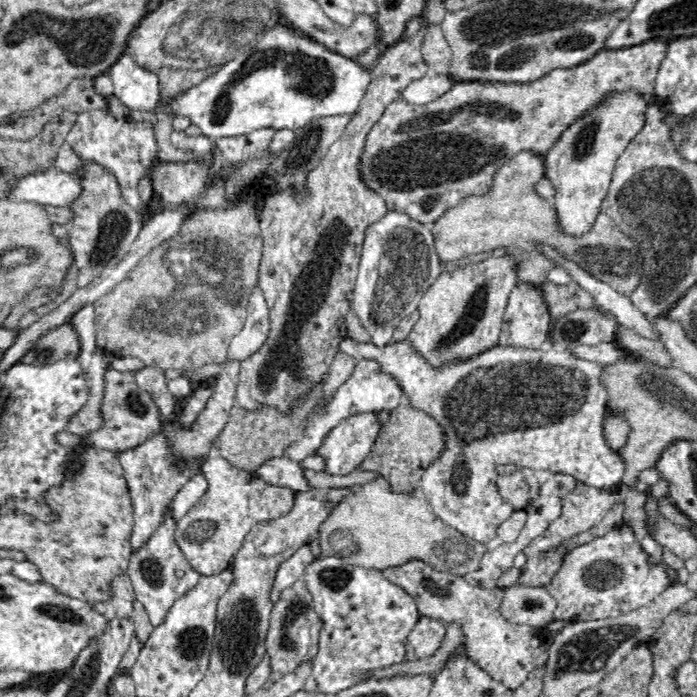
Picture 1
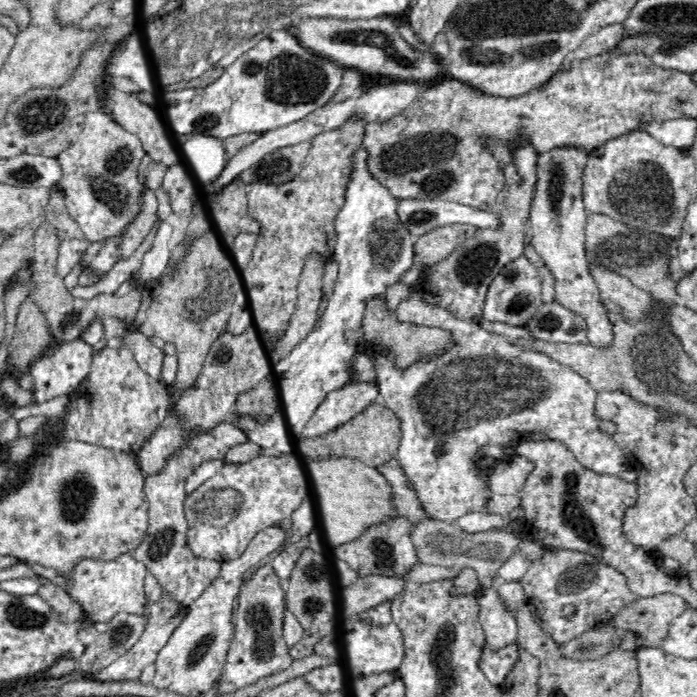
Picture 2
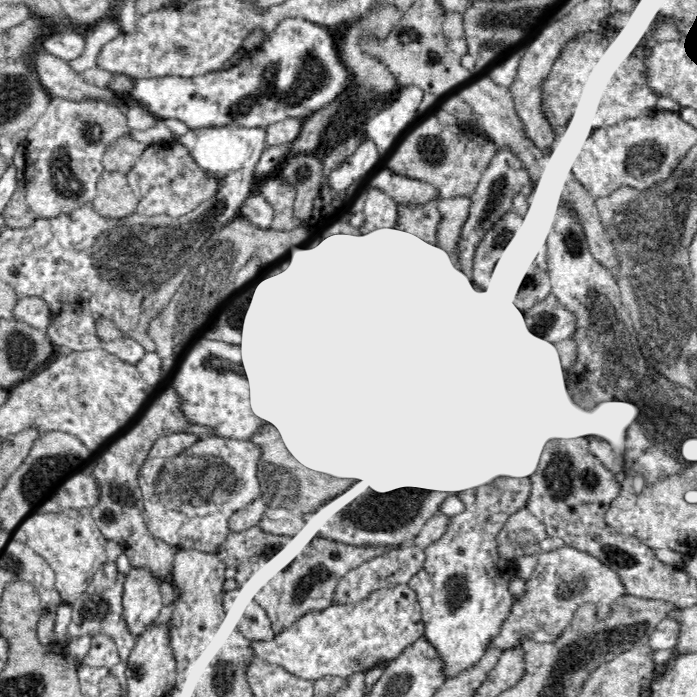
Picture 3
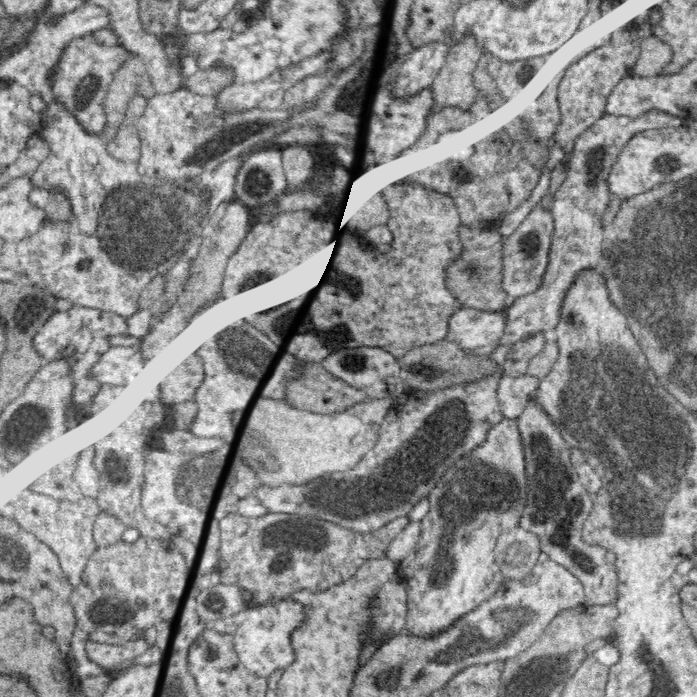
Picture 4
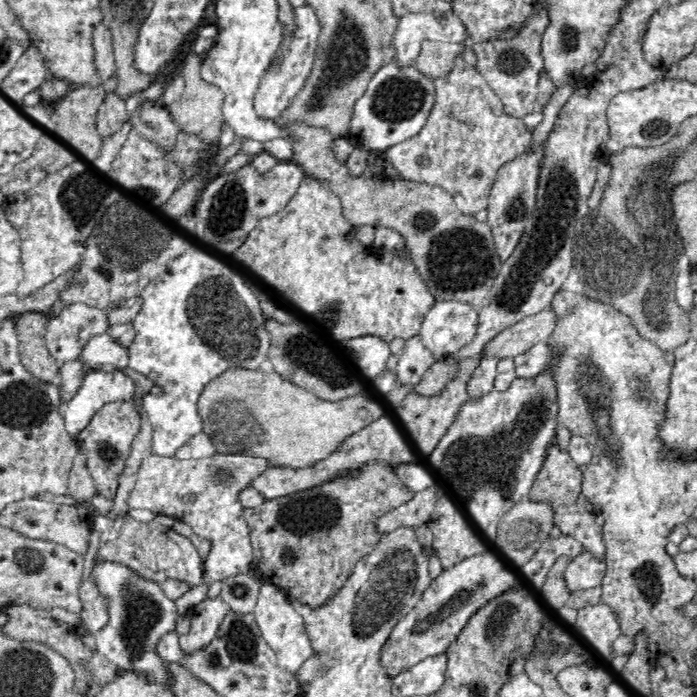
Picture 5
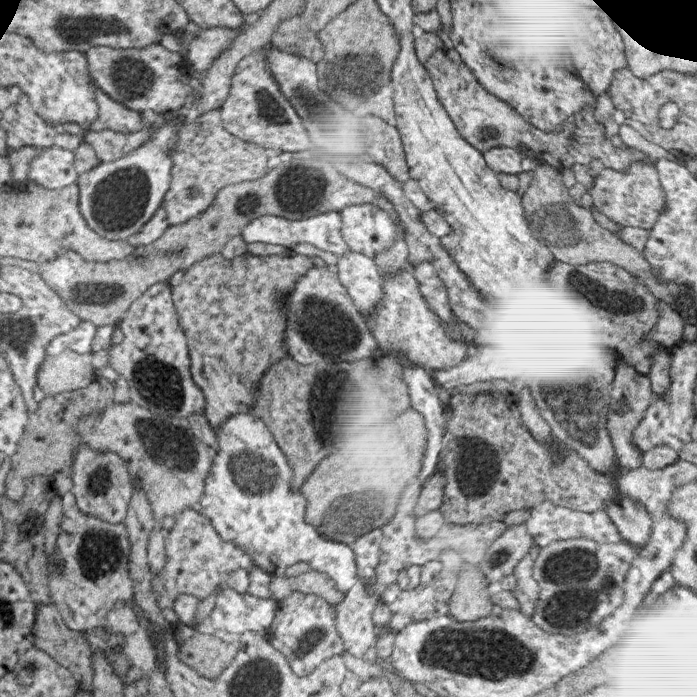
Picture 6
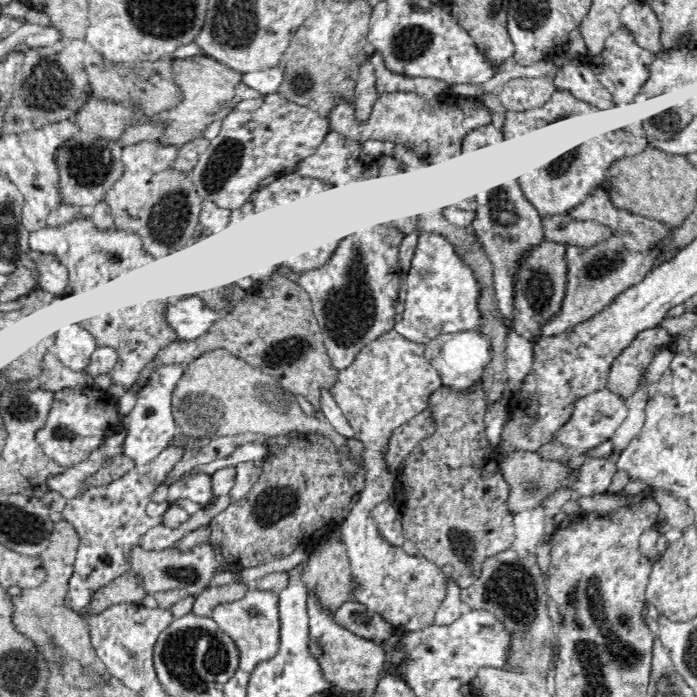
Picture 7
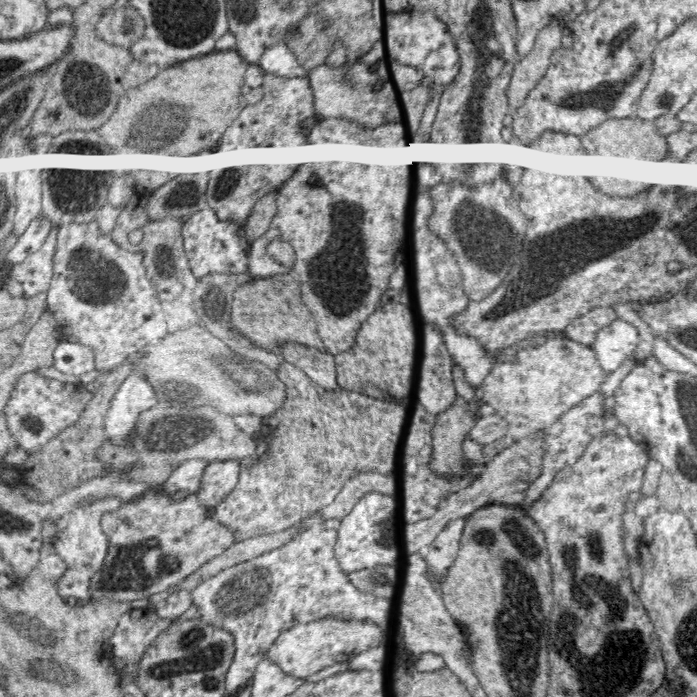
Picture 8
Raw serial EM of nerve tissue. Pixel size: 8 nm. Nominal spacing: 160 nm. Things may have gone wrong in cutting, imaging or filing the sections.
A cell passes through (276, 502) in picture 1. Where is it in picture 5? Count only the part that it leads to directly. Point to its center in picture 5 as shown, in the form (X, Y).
(205, 493)

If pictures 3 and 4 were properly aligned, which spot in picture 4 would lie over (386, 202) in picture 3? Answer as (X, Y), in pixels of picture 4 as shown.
(411, 235)

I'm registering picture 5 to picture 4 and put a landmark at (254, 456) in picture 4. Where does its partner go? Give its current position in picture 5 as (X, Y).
(273, 459)

